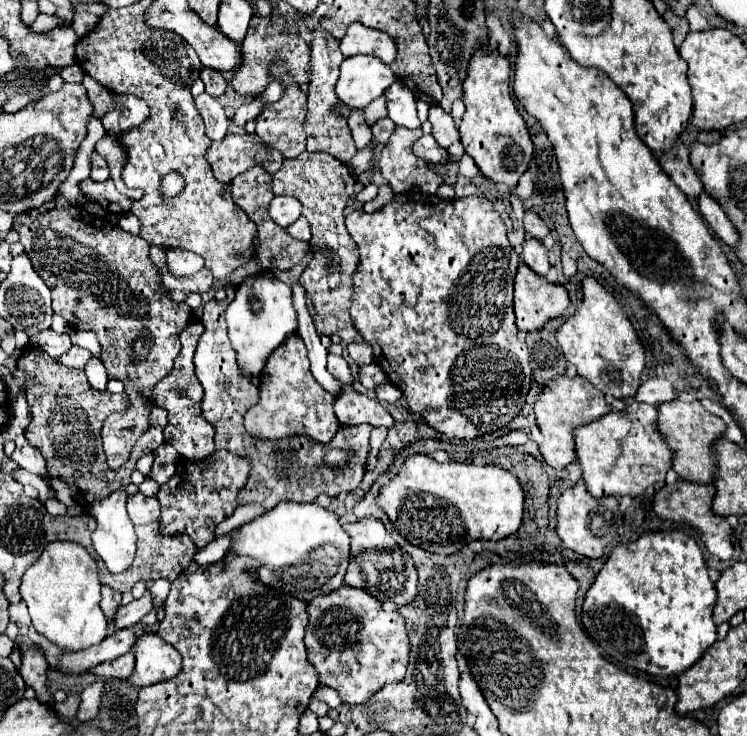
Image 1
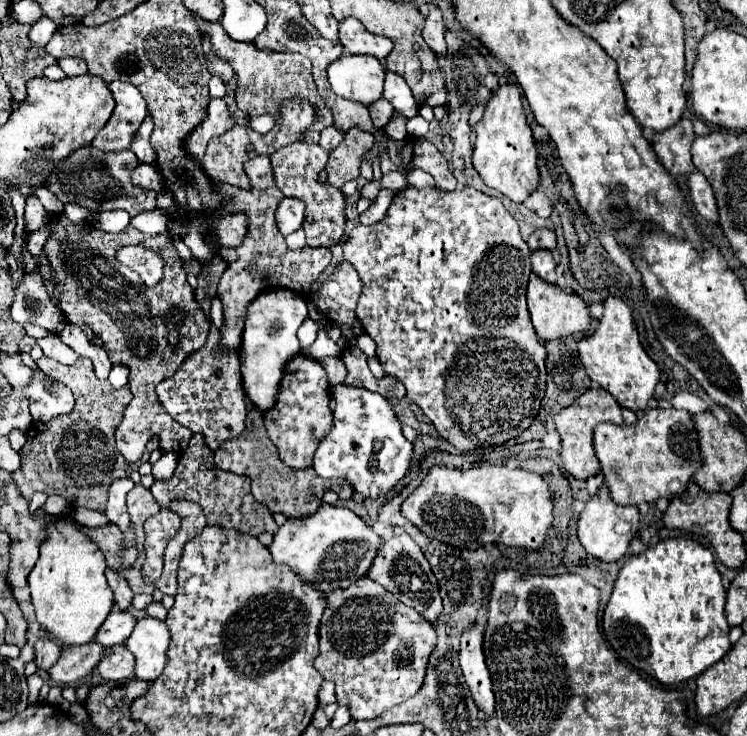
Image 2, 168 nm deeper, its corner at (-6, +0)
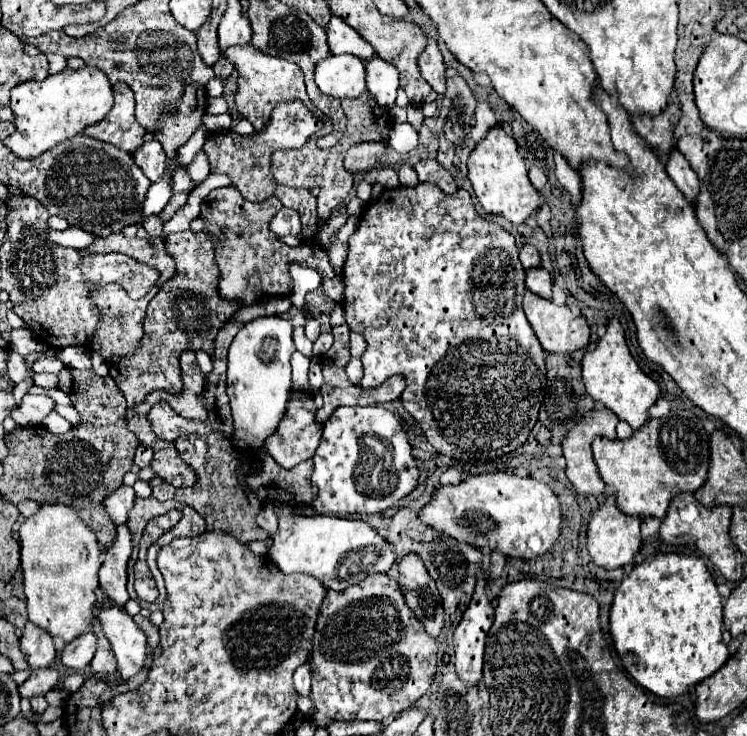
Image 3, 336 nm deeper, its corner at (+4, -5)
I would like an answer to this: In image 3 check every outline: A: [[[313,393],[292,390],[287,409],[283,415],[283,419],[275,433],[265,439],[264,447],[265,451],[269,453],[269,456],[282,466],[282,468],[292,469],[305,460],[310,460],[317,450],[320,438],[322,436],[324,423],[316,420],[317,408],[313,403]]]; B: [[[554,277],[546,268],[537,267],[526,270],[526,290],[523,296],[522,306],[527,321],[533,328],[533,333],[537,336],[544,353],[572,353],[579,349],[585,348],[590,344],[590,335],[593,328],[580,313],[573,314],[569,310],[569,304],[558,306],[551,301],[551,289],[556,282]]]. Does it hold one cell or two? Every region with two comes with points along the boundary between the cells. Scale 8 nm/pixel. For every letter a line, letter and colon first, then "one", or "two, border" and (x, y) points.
A: one
B: two, border (526, 289), (528, 288), (537, 296), (550, 299)

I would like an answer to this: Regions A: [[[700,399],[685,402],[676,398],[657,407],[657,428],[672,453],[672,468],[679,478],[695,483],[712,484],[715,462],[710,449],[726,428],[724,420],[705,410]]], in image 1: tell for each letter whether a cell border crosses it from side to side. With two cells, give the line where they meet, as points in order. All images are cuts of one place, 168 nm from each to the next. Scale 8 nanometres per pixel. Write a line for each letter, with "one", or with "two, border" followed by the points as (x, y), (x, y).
A: one

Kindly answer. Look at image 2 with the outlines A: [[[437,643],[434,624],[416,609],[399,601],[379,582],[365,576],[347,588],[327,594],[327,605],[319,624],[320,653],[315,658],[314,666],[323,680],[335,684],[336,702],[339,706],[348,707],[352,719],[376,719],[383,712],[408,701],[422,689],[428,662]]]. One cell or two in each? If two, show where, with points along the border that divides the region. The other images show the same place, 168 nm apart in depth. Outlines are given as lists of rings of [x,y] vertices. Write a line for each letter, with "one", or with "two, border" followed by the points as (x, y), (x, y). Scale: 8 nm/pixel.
A: one

